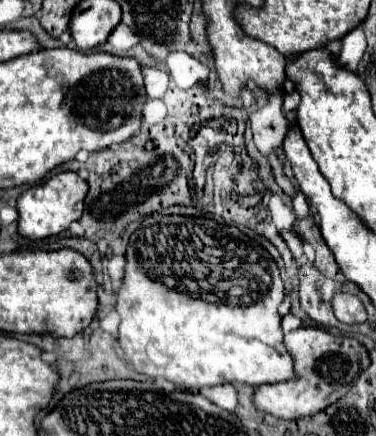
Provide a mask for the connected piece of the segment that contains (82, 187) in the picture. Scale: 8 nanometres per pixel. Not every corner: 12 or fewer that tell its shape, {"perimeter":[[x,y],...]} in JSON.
{"perimeter":[[72,171],[18,197],[18,233],[58,235],[78,221],[88,183]]}

